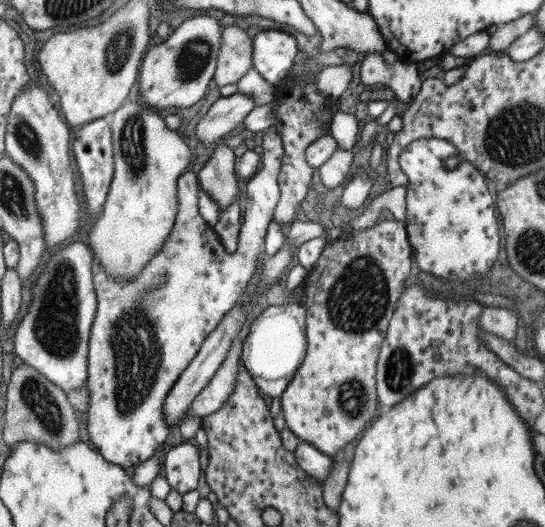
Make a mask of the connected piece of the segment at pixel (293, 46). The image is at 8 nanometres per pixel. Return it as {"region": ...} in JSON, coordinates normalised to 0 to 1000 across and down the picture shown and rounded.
{"region":[[[514,57],[473,61],[462,82],[464,129],[494,156],[517,156],[547,102],[545,78]]]}

